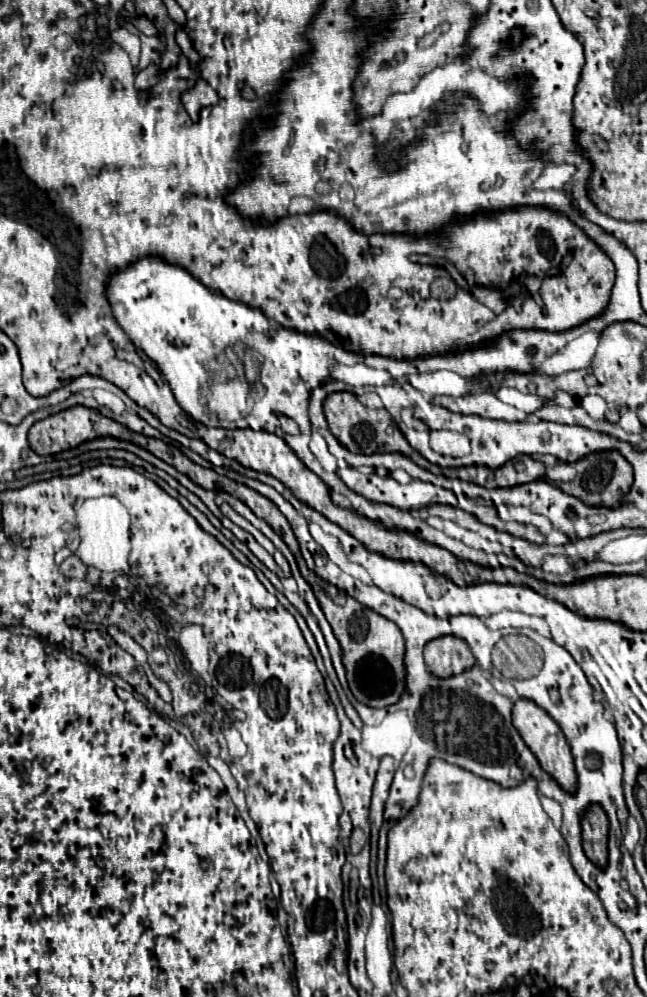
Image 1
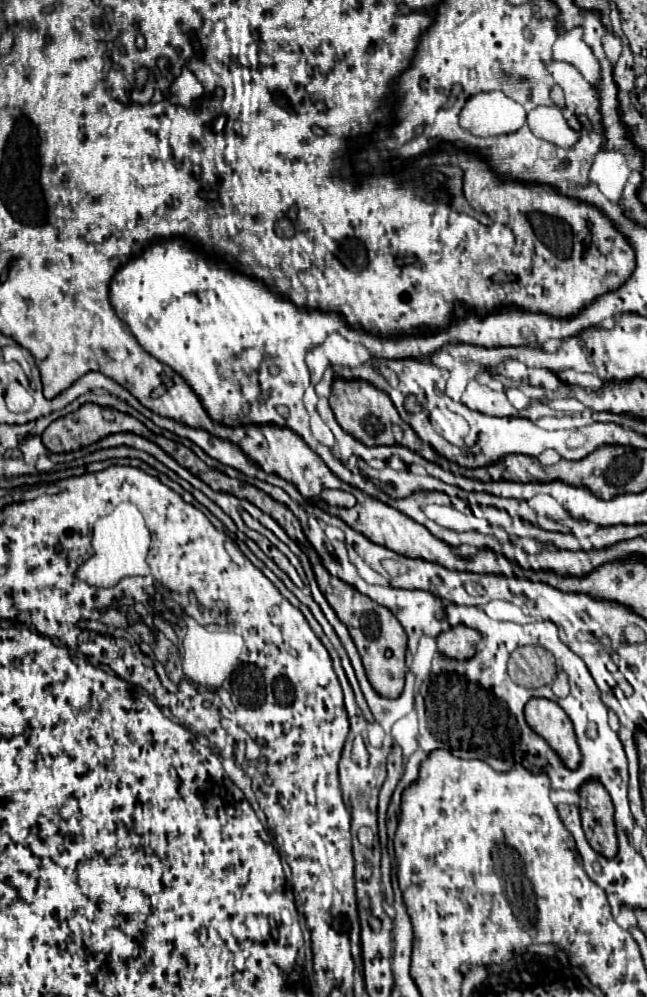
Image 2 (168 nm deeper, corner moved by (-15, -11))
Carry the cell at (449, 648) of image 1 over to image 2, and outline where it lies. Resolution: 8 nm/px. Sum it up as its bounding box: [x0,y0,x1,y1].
[437,625,481,661]

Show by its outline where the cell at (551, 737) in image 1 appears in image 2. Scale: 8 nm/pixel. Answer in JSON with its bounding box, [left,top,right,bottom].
[525,699,581,769]

